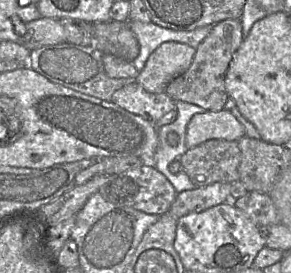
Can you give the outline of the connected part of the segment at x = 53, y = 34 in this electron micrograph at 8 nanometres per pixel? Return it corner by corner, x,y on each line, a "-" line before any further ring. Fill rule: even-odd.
40,18
26,24
23,46
29,51
66,42
65,30
59,19

